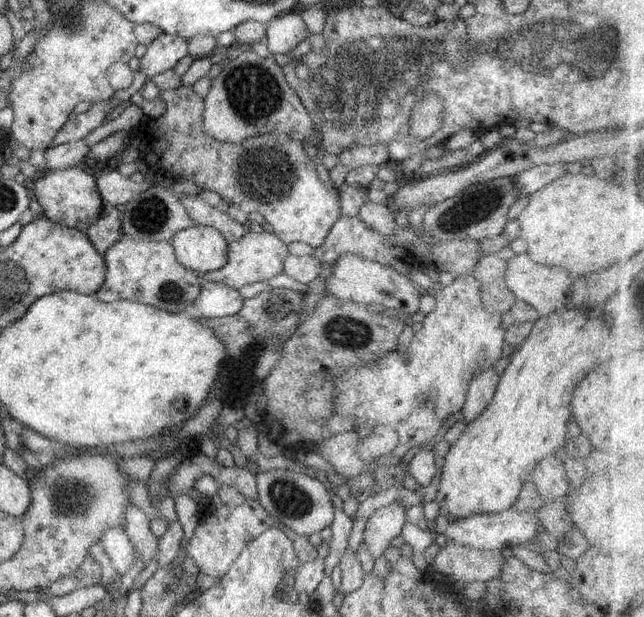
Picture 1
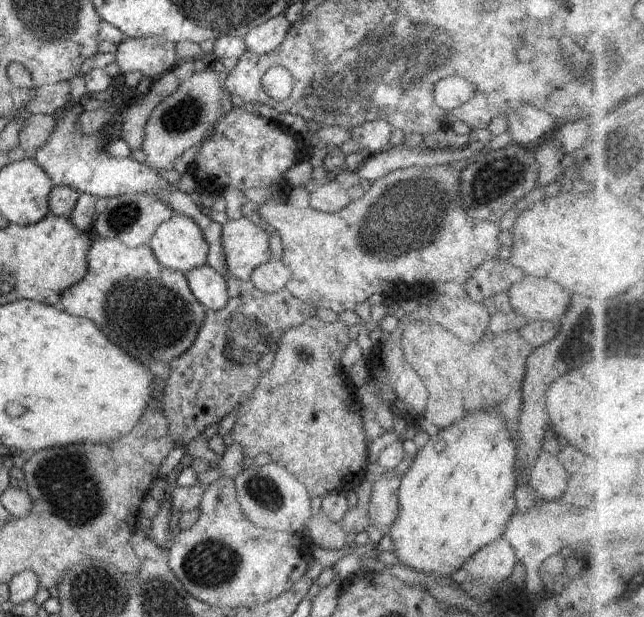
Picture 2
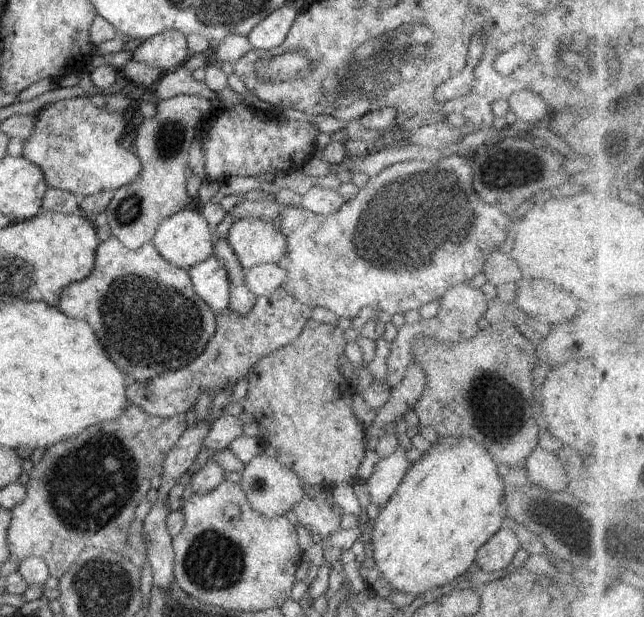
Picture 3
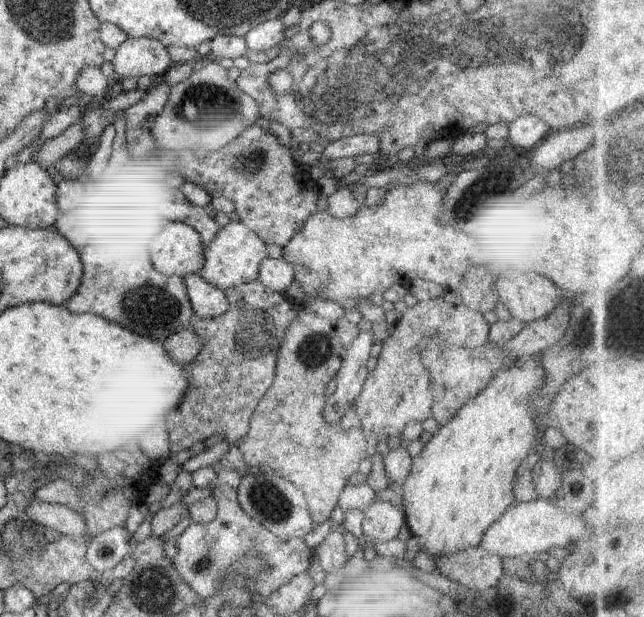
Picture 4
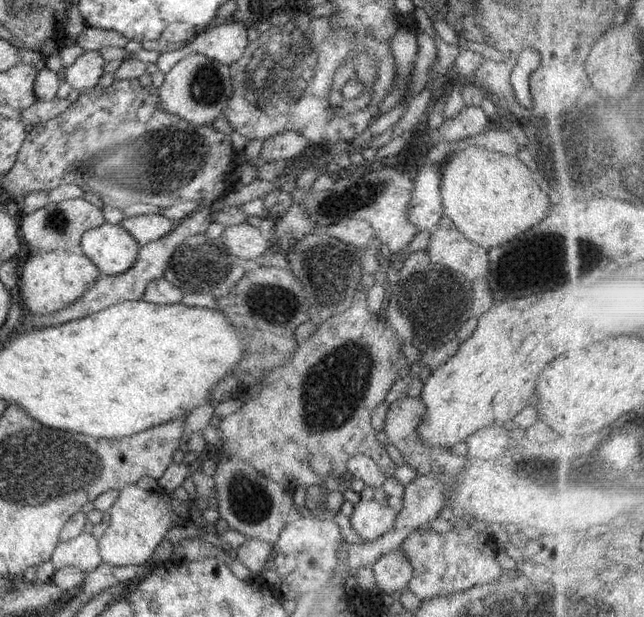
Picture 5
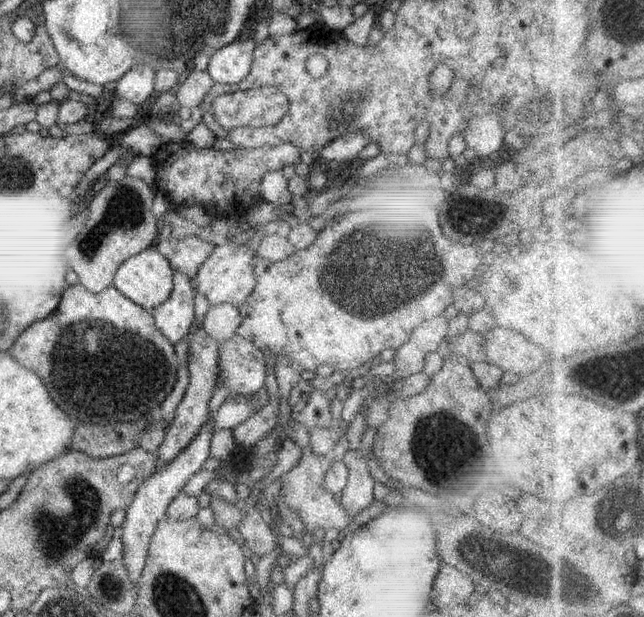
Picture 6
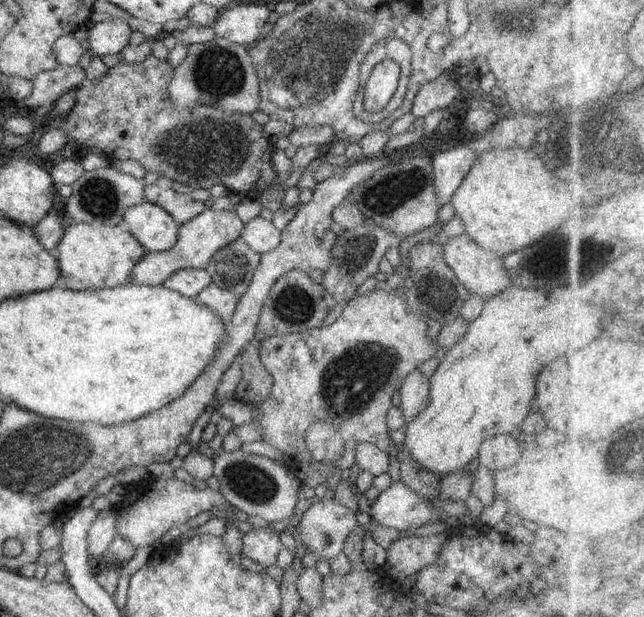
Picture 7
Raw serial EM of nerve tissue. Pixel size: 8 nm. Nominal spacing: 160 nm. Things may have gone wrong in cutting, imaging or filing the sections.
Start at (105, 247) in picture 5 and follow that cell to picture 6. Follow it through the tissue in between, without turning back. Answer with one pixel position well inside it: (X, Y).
(147, 279)

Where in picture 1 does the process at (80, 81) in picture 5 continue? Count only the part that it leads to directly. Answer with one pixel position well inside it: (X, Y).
(162, 54)

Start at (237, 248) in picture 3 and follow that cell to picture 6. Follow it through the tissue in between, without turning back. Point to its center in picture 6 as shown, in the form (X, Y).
(227, 276)

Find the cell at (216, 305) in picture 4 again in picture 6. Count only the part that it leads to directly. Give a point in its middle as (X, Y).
(174, 318)

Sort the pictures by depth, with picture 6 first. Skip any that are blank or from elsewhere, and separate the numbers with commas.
6, 3, 2, 4, 1, 7, 5

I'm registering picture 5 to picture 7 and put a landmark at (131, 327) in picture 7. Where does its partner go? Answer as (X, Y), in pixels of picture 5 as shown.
(107, 345)

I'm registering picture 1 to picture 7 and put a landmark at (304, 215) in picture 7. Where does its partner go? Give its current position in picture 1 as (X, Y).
(350, 244)

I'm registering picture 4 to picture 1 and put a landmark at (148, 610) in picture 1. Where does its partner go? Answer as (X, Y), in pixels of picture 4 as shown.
(124, 607)

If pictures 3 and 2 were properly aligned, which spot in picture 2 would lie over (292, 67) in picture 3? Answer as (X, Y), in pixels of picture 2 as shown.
(292, 67)

